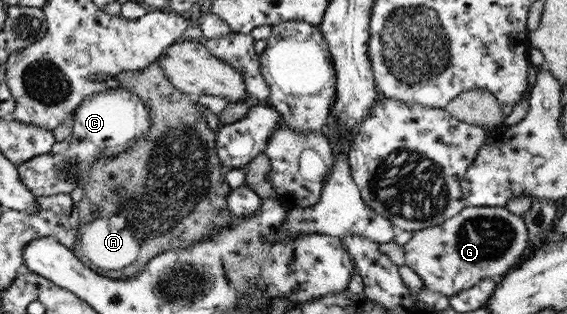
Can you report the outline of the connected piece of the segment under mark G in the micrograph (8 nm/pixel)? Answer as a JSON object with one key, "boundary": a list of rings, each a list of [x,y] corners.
{"boundary":[[[465,206],[443,223],[414,231],[411,239],[403,244],[402,250],[404,264],[420,277],[423,288],[450,298],[454,293],[474,286],[478,280],[502,277],[508,268],[517,264],[526,244],[528,233],[523,218],[510,213],[505,206]]]}

